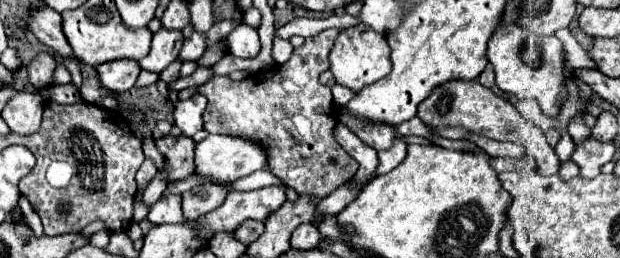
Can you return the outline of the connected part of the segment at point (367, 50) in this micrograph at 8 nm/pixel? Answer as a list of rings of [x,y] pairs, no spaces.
[[[356,25],[350,29],[340,31],[340,35],[334,41],[334,47],[330,51],[330,71],[336,79],[336,83],[360,91],[366,83],[374,83],[390,73],[390,47],[384,39],[384,35],[376,33],[368,25]]]

